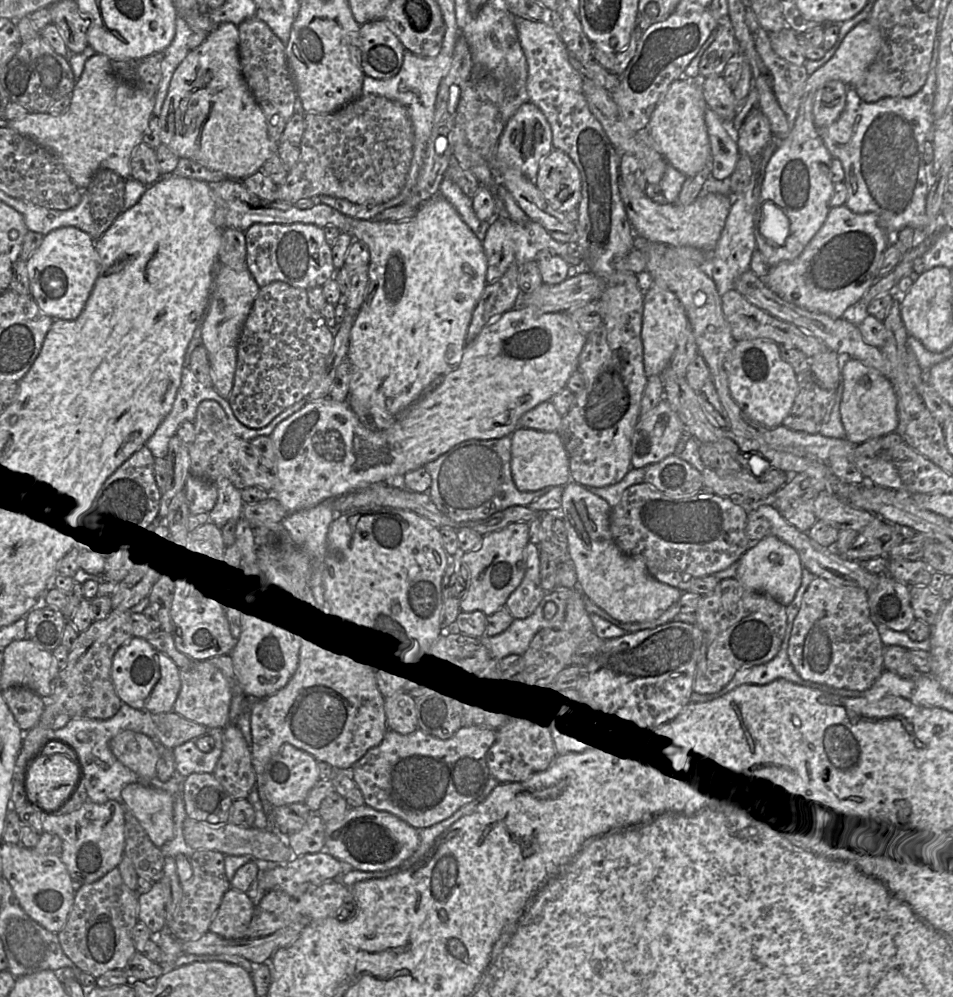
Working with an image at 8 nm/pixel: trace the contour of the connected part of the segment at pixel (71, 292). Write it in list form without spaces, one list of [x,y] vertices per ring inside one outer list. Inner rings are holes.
[[[74,226],[54,229],[26,263],[30,294],[40,310],[53,319],[78,318],[100,271],[100,256],[91,235]]]

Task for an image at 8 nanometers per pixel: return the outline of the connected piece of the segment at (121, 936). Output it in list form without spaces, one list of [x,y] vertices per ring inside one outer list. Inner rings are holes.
[[[117,867],[97,881],[83,884],[75,893],[64,927],[57,933],[65,955],[96,979],[108,971],[125,969],[136,952],[132,931],[139,920],[138,897],[139,894],[124,883]]]

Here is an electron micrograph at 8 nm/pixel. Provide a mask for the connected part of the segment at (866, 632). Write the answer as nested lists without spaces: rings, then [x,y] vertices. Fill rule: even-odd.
[[[820,577],[811,581],[803,595],[788,641],[789,661],[802,679],[833,690],[865,691],[884,670],[884,648],[877,626],[871,619],[868,593],[864,589],[834,585]]]

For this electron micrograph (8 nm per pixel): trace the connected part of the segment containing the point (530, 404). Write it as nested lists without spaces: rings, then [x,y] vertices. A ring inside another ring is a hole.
[[[527,307],[519,310],[512,309],[496,317],[483,327],[480,333],[466,344],[458,366],[409,408],[395,416],[395,422],[386,430],[374,431],[364,426],[347,401],[338,402],[331,398],[324,398],[307,403],[299,411],[280,422],[270,435],[276,456],[275,486],[269,492],[270,498],[276,499],[288,513],[293,513],[313,507],[325,499],[336,498],[371,484],[398,483],[407,472],[424,467],[427,463],[435,460],[440,455],[464,441],[499,439],[504,436],[510,436],[516,429],[517,422],[524,413],[545,401],[550,401],[566,387],[571,374],[578,369],[578,358],[585,342],[586,335],[575,325],[569,312],[545,313]]]

